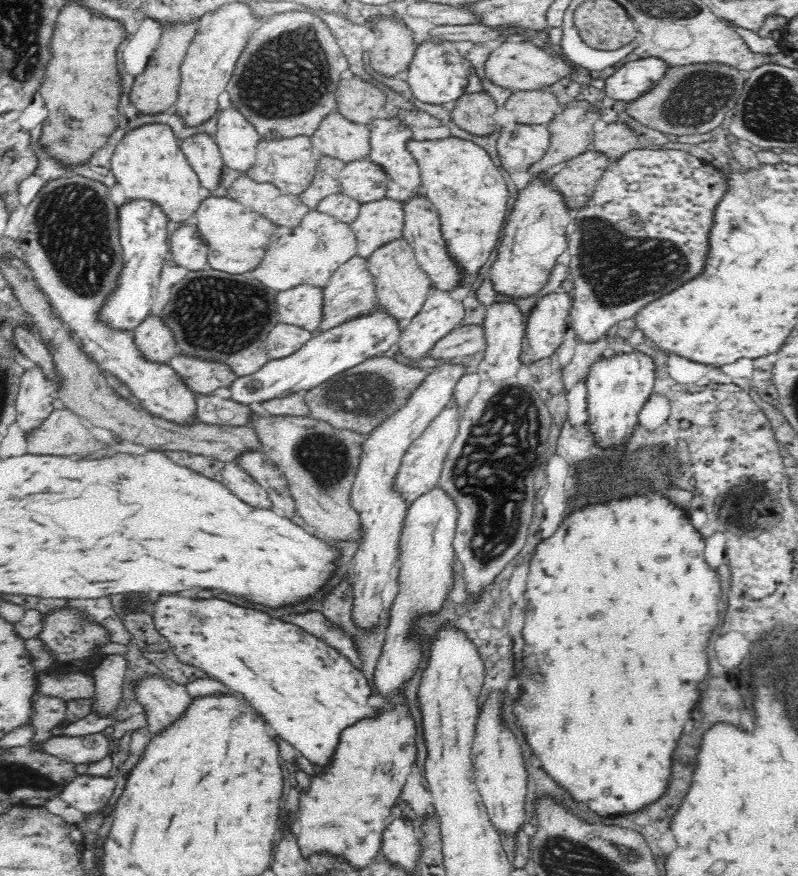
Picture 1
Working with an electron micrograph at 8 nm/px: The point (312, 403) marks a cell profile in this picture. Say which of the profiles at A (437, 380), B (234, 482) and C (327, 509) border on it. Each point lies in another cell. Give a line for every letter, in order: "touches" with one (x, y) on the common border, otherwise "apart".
A: touches (398, 408)
B: apart
C: touches (329, 423)

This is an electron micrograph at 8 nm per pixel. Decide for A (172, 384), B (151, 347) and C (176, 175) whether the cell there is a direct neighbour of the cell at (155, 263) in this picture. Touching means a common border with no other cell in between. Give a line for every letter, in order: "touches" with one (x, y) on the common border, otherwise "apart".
A: touches (118, 279)
B: touches (142, 320)
C: touches (151, 201)

